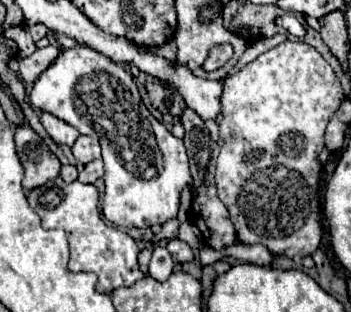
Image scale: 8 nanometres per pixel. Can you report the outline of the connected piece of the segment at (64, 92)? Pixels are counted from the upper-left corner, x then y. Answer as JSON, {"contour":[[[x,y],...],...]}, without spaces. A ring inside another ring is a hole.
{"contour":[[[86,45],[64,49],[34,83],[30,103],[70,123],[80,133],[98,137],[106,169],[102,213],[110,223],[120,227],[152,227],[178,217],[180,193],[192,183],[184,141],[152,117],[140,99],[132,73],[122,63],[114,63]]]}

